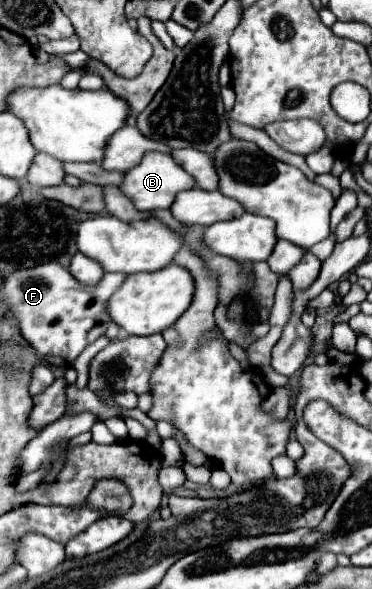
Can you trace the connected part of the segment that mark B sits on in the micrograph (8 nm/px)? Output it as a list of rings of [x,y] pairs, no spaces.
[[[148,151],[140,165],[132,167],[130,171],[126,171],[124,183],[120,185],[120,189],[130,197],[130,201],[134,203],[134,207],[138,211],[168,209],[174,203],[174,197],[180,191],[194,189],[194,187],[196,187],[194,177],[188,175],[170,155],[164,155],[164,153],[158,153],[158,151]]]

